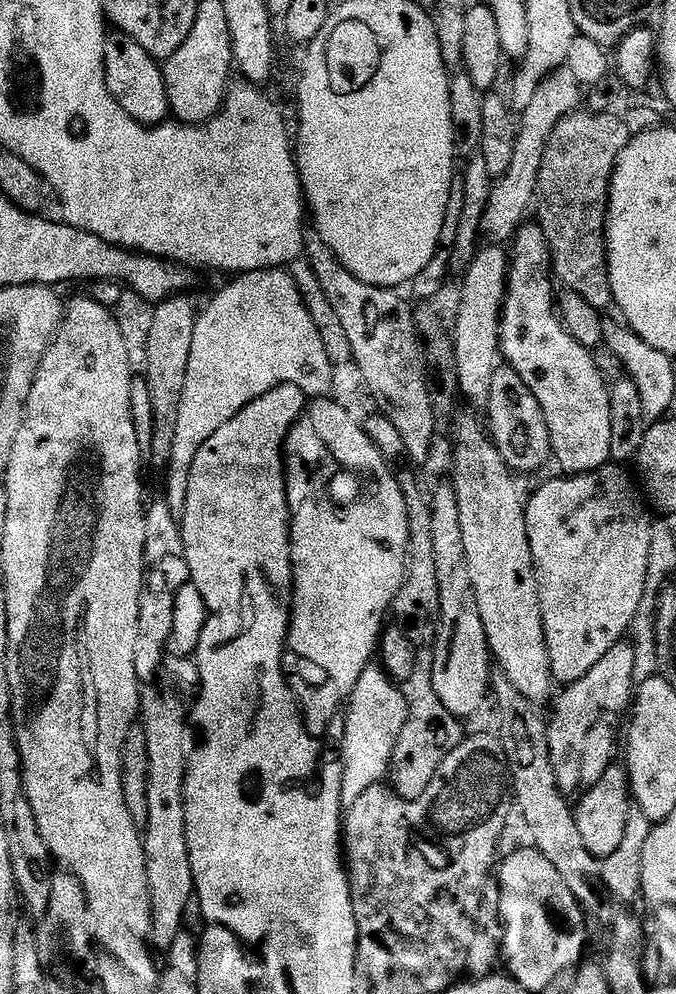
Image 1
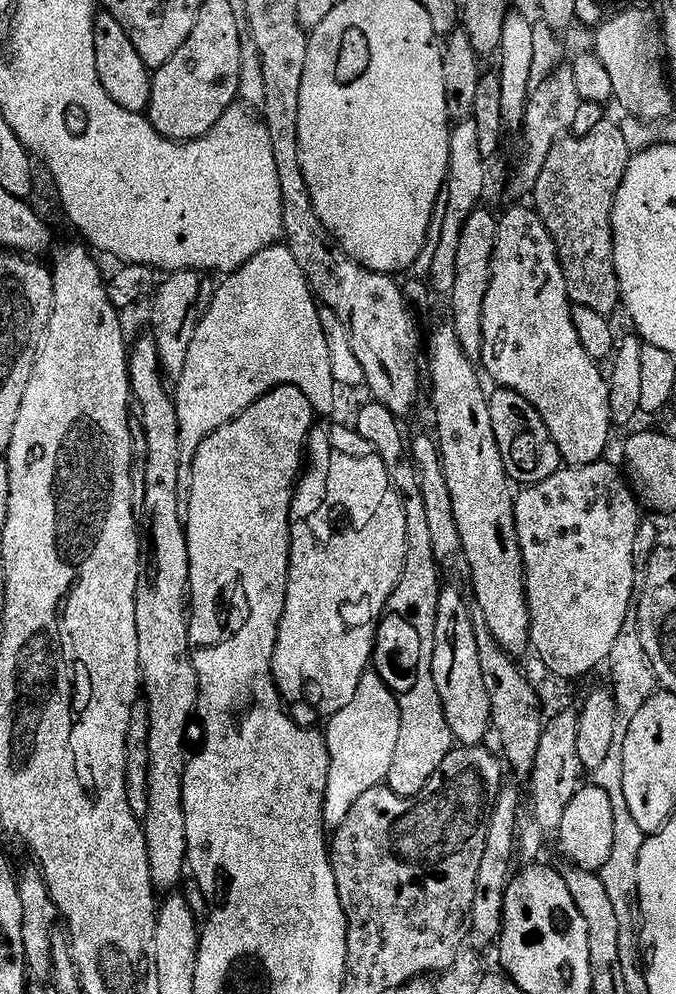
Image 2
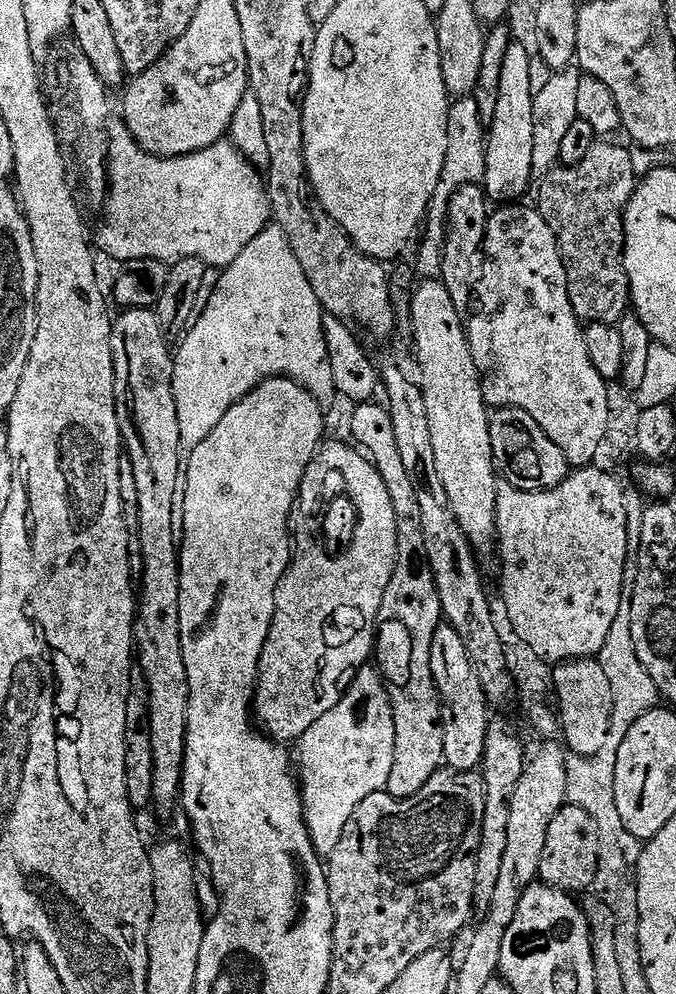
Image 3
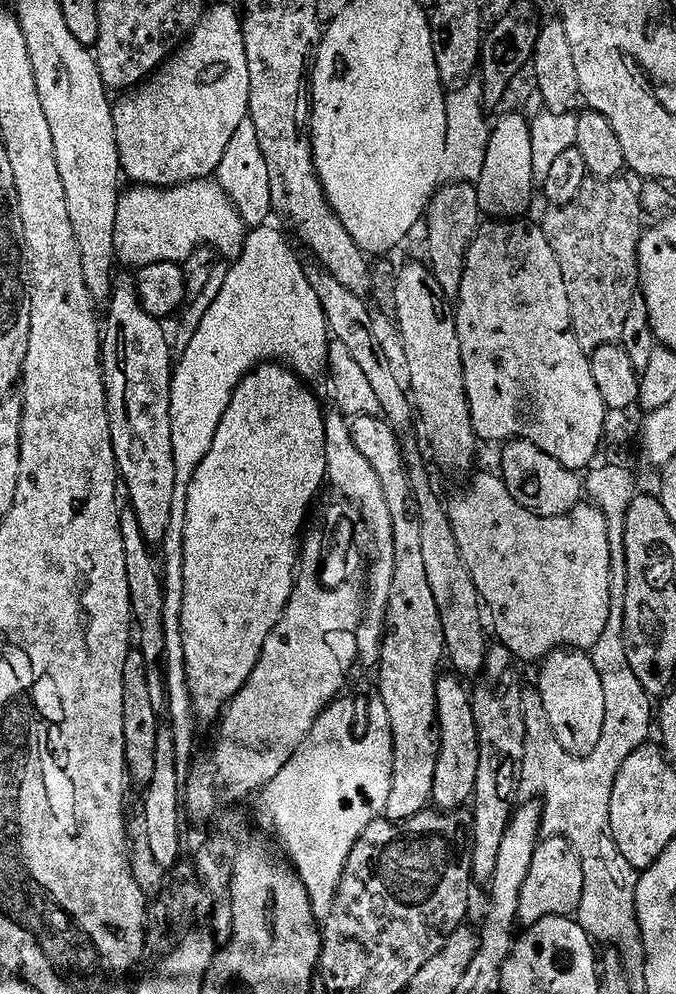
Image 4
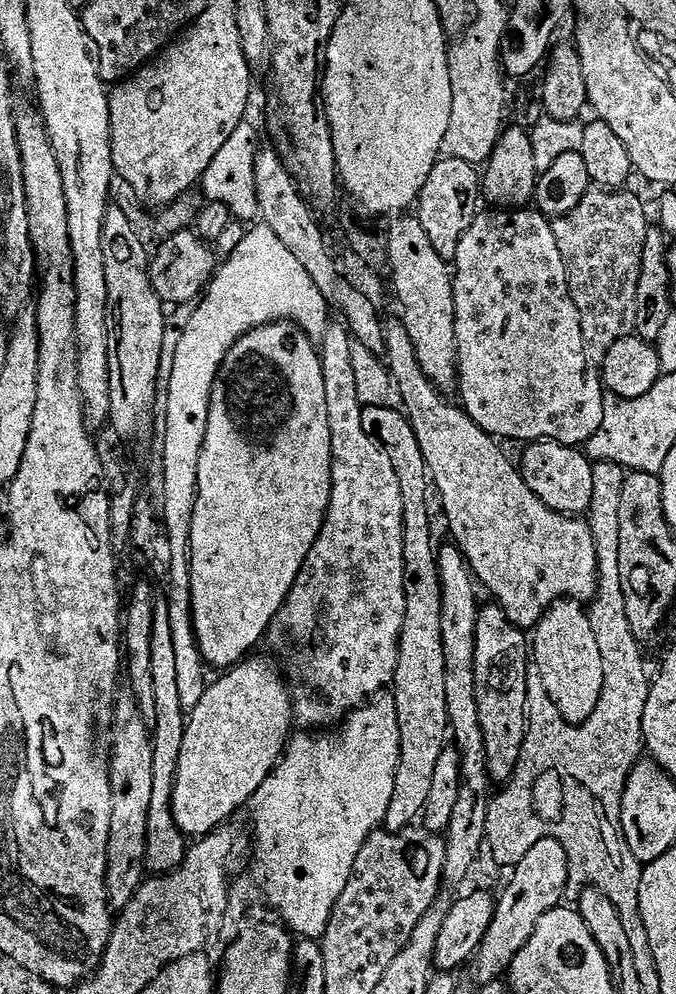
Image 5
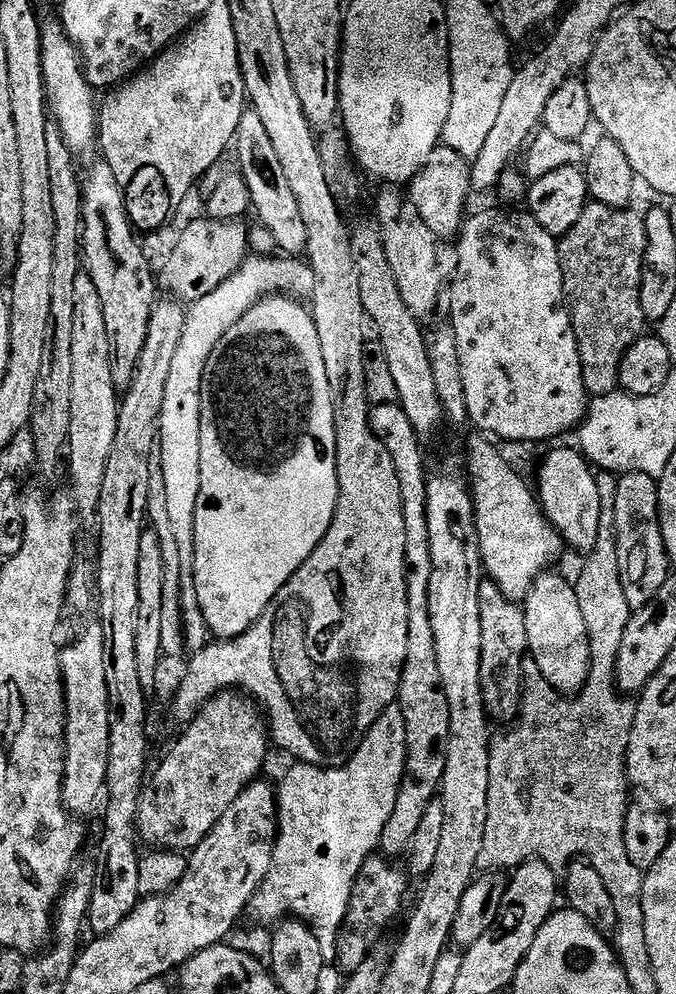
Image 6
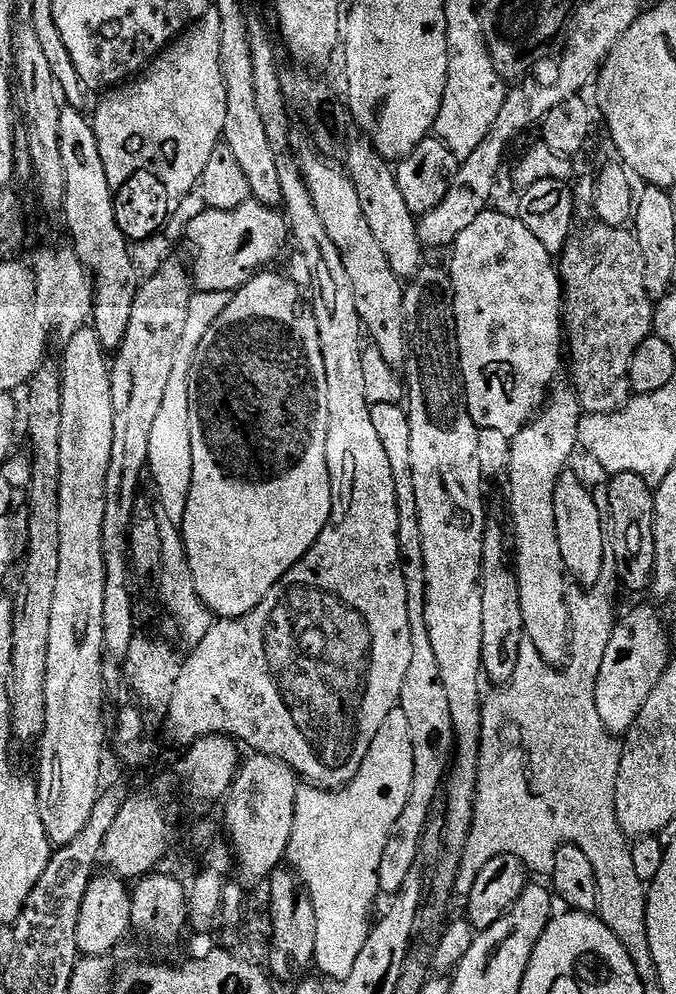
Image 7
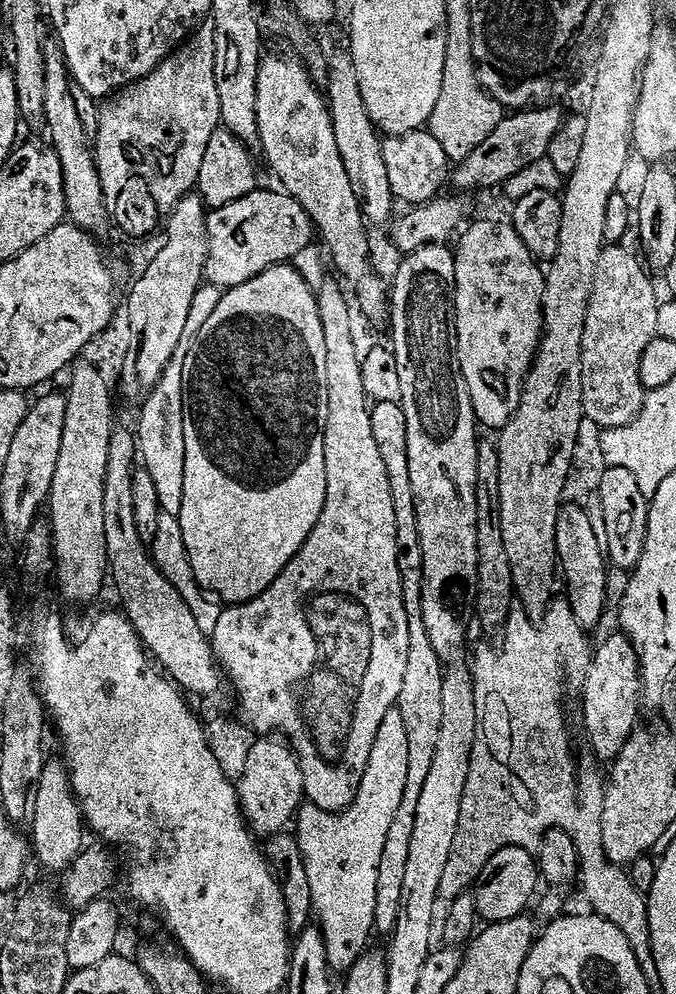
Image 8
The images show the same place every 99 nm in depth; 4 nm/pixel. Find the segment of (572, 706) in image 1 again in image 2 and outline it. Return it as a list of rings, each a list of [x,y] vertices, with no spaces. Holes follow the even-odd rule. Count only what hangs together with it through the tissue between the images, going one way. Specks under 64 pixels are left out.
[[[569,710],[566,713],[559,714],[558,717],[554,717],[549,719],[547,723],[544,725],[544,733],[542,734],[542,738],[538,742],[538,754],[536,755],[536,765],[532,768],[532,774],[530,777],[530,783],[532,783],[532,825],[529,826],[528,829],[521,831],[518,836],[518,852],[522,857],[525,856],[525,861],[532,862],[537,859],[536,856],[540,851],[544,848],[544,839],[547,838],[548,835],[555,833],[557,829],[560,827],[560,823],[562,822],[562,814],[566,814],[566,806],[570,806],[570,798],[574,798],[574,794],[578,791],[579,788],[582,787],[582,780],[580,780],[580,775],[582,775],[582,769],[580,767],[580,759],[578,758],[578,722],[580,721],[579,715],[575,711]]]

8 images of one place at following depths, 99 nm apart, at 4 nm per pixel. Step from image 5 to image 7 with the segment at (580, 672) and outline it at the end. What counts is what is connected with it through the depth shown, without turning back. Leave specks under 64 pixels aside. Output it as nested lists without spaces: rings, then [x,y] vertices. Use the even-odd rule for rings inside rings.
[[[556,386],[551,389],[550,395],[547,397],[546,403],[544,407],[540,409],[538,415],[536,415],[518,435],[511,437],[510,444],[512,444],[512,449],[508,452],[508,512],[512,515],[510,544],[514,549],[514,571],[516,574],[516,585],[520,591],[520,609],[522,610],[522,618],[524,619],[524,630],[527,639],[532,639],[533,646],[531,647],[534,649],[535,654],[550,665],[562,663],[569,658],[569,601],[566,599],[566,596],[564,598],[564,580],[566,581],[566,573],[564,571],[564,564],[560,560],[560,551],[558,550],[558,530],[556,529],[556,519],[554,518],[554,490],[561,476],[565,475],[567,468],[564,467],[572,460],[572,451],[577,451],[578,426],[580,425],[582,415],[580,402],[576,398],[575,391],[568,386],[565,386],[565,388],[560,387],[561,386]]]

